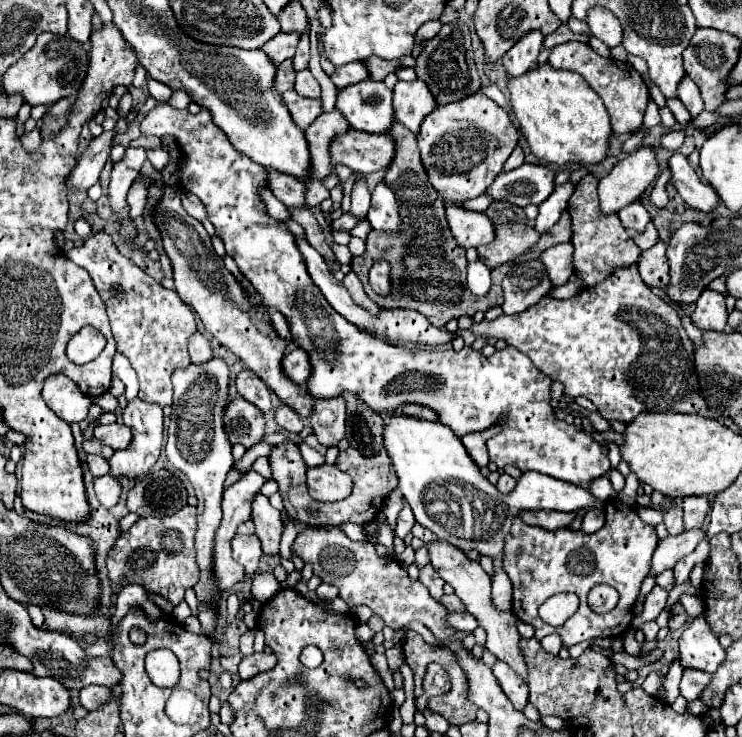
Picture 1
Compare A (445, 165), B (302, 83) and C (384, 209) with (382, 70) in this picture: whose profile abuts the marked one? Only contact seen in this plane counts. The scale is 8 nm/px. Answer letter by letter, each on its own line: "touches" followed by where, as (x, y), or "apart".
A: apart
B: apart
C: apart

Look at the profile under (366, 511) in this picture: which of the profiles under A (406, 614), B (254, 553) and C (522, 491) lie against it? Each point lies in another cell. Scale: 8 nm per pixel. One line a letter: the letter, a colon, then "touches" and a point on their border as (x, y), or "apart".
A: touches (320, 527)
B: apart
C: touches (392, 467)

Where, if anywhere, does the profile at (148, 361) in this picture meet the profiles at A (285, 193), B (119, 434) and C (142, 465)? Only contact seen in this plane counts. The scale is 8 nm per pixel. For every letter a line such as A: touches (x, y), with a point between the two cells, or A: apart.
A: apart
B: apart
C: touches (149, 401)

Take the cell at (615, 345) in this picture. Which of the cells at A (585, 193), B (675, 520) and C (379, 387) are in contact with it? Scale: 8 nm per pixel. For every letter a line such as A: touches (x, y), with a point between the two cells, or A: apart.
A: touches (609, 275)
B: apart
C: touches (531, 362)

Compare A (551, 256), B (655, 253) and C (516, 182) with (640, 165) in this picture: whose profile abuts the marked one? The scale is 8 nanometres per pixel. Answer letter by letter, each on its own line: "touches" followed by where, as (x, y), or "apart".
A: apart
B: apart
C: apart

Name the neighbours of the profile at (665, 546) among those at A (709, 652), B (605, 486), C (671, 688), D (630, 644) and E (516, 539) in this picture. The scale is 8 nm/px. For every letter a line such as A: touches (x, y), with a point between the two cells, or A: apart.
A: apart
B: apart
C: apart
D: apart
E: touches (652, 556)

